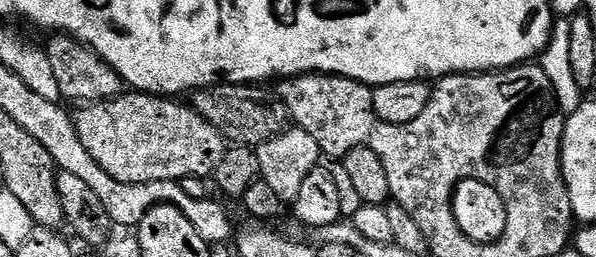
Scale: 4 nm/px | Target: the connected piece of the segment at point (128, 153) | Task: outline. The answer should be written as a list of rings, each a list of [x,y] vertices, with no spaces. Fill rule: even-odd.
[[[130,90],[113,100],[85,105],[81,109],[83,112],[74,116],[74,129],[80,142],[84,142],[84,150],[88,150],[88,154],[92,154],[92,158],[96,158],[116,182],[147,184],[169,180],[180,182],[193,176],[213,177],[220,158],[226,153],[227,141],[193,107],[181,108],[178,102],[174,98]]]

